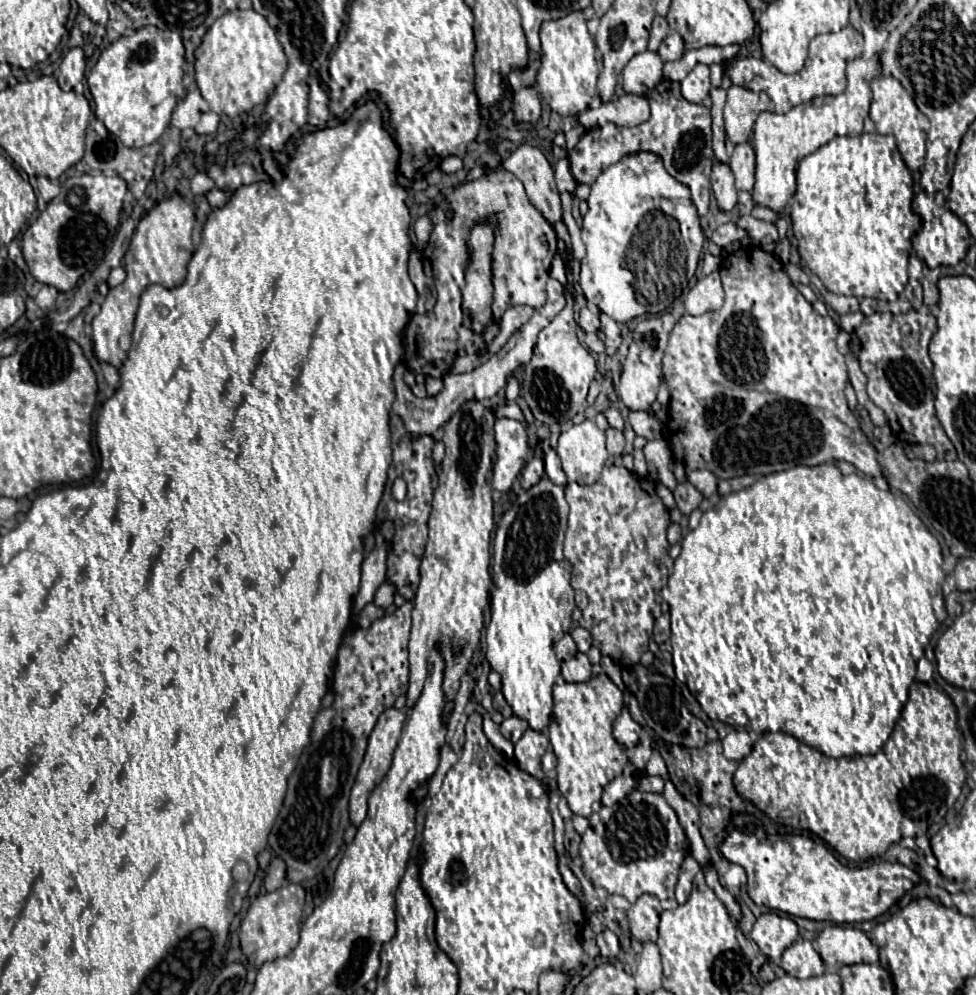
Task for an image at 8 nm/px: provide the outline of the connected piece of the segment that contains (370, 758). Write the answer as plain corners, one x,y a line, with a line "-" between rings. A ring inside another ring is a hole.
388,708
386,712
380,714
372,734
370,734
370,740
368,740
368,750
366,750
366,756
364,756
364,762
358,770
358,776
356,776
356,782
352,786
352,792
350,792
350,822
354,826
360,826
360,822
366,818
366,802
368,802
368,796
370,792
382,782
382,778
386,776
390,764
392,764
392,754
396,750
396,744
398,744
398,738
402,734
402,726
406,722
406,714
396,710
396,708

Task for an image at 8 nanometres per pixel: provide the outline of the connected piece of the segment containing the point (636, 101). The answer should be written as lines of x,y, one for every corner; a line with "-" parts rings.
622,94
620,98
602,104
596,110
586,110
578,116
578,122
586,128
602,126
604,122
614,122
616,126
638,126
640,122
648,120
648,102
644,96
636,94

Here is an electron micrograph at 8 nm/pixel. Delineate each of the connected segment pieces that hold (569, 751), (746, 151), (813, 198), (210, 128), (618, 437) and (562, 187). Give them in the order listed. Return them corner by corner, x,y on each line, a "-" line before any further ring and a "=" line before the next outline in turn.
604,673
588,682
558,682
554,686
554,722
548,728
548,738
558,758
558,788
568,800
570,810
578,816
590,818
594,803
600,801
602,788
620,776
628,764
626,750
612,736
612,722
618,718
622,706
622,692
=
738,144
730,158
730,168
736,176
736,188
750,192
754,186
754,170
756,170
756,156
750,144
=
878,132
874,134
860,134
860,136
838,136
834,140
830,140
828,144
824,144
822,148
818,148
816,152
808,154
806,158
802,158
800,166
798,166
798,172
796,172
796,194
790,202
792,206
792,228
794,228
794,236
798,238
798,252
800,252
800,258
808,264
808,268
824,282
824,286
834,292
834,294
844,294
844,296
856,296
856,298
864,298
864,296
870,296
870,298
878,298
878,300
895,301
906,282
908,282
908,258
910,258
910,252
912,252
912,236
920,230
922,222
920,222
920,216
912,212
912,174
908,170
908,166
904,164
898,148
896,148
896,140
894,136
882,136
=
206,112
206,114
202,114
202,118
194,130
198,134
212,134
212,132
216,132
218,122
220,122
220,116
216,112
=
608,428
606,430
606,448
608,448
608,452
612,454
612,456
622,456
622,450
624,450
624,434
620,432
620,430
616,430
616,428
=
566,158
558,160
558,164
556,164
554,170
556,170
556,186
558,186
558,192
560,194
562,192
576,190
576,180
570,174
570,166
568,166
568,160

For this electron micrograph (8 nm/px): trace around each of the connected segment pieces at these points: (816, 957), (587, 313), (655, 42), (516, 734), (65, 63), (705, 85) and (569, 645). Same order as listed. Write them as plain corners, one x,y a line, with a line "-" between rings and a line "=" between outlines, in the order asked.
798,938
780,958
780,966
796,978
810,978
824,974
824,962
810,940
=
584,306
584,308
580,310
578,324
582,326
584,332
598,332
598,330
600,330
600,320
598,320
598,312
596,312
596,308
592,308
592,306
=
656,16
656,18
654,18
654,24
652,24
652,32
650,32
648,48
650,48
652,52
656,52
658,46
660,46
660,42
662,42
668,34
670,34
670,26
668,26
666,18
664,18
664,16
=
512,715
506,718
506,720
500,724
499,728
504,738
508,738
510,742
516,743
520,740
522,732
528,728
528,724
526,724
522,718
516,718
515,715
=
72,48
72,50
64,56
64,60
62,60
62,64
60,64
60,72
66,76
66,80
68,80
72,86
76,86
78,82
82,82
84,72
86,72
86,60
84,60
82,48
=
696,64
696,68
682,80
682,94
688,102
702,102
710,92
710,70
706,64
=
564,634
564,638
556,644
556,656
558,656
560,660
568,660
568,658
572,658
576,652
578,652
578,650
576,650
576,644
574,644
572,636
570,636
570,634

